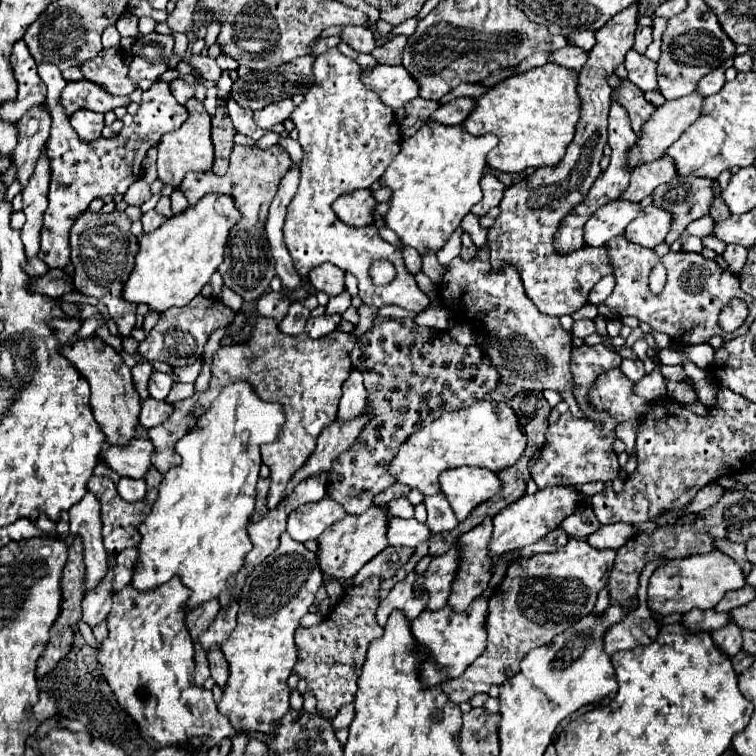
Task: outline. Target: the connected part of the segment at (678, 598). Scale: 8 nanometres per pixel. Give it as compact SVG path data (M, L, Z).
M712 550L708 554L696 554L680 560L670 560L664 566L658 566L650 578L648 586L648 608L658 614L688 612L692 608L714 608L720 598L730 590L740 590L746 586L746 574L742 568L724 552Z

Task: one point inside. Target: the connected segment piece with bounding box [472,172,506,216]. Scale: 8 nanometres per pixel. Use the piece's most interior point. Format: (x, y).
(493, 189)

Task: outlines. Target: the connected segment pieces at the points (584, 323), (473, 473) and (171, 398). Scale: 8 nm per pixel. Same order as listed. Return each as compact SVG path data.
M584 318L584 320L578 320L578 322L574 324L572 336L576 336L576 338L586 338L586 336L590 336L592 332L596 332L596 322Z
M462 466L444 472L444 476L440 476L440 488L456 518L462 522L478 504L502 492L502 480L486 468Z
M176 382L172 386L172 392L168 394L168 400L166 402L178 402L178 400L184 400L184 398L190 398L190 396L194 396L194 384Z

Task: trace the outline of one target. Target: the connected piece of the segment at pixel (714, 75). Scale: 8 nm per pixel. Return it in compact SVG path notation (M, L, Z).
M718 68L716 72L710 72L708 76L704 76L704 80L700 80L700 88L706 96L720 92L720 88L724 86L724 68Z

